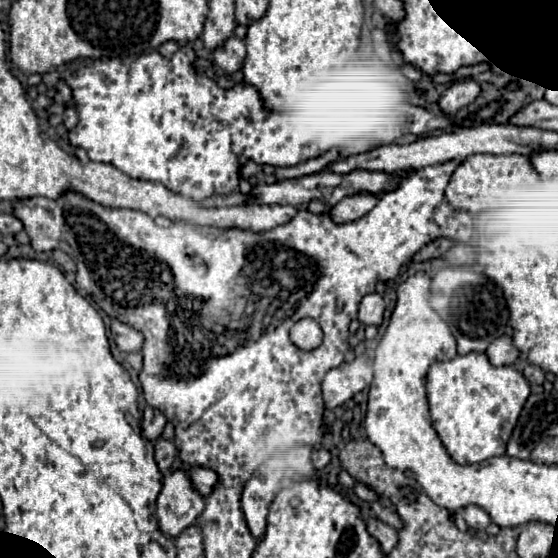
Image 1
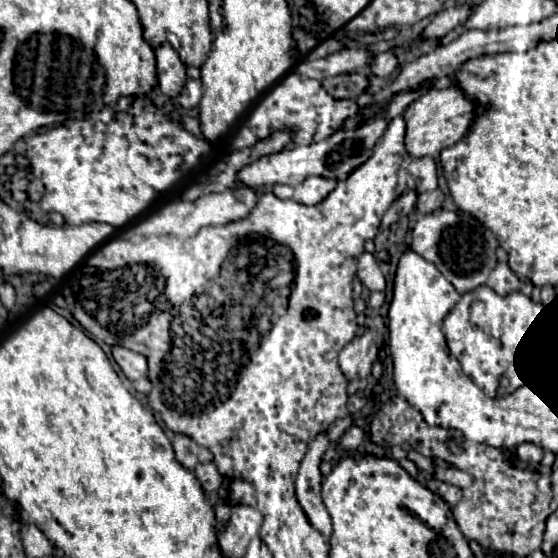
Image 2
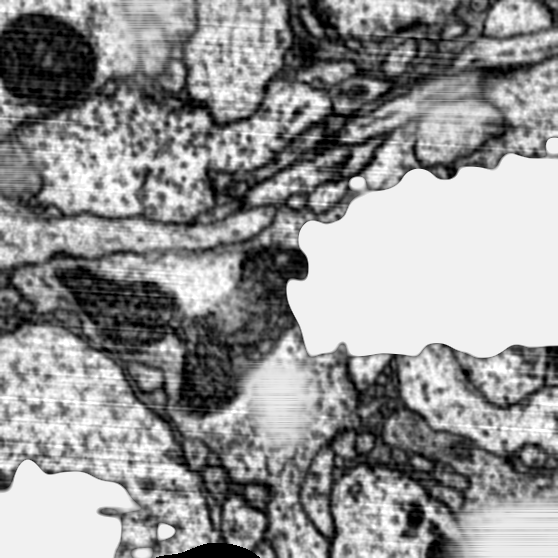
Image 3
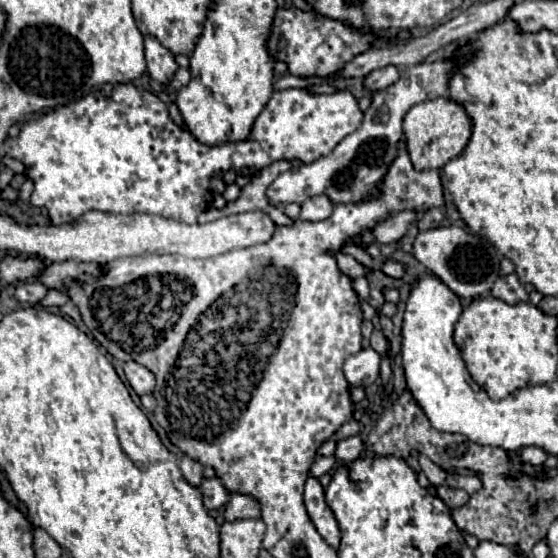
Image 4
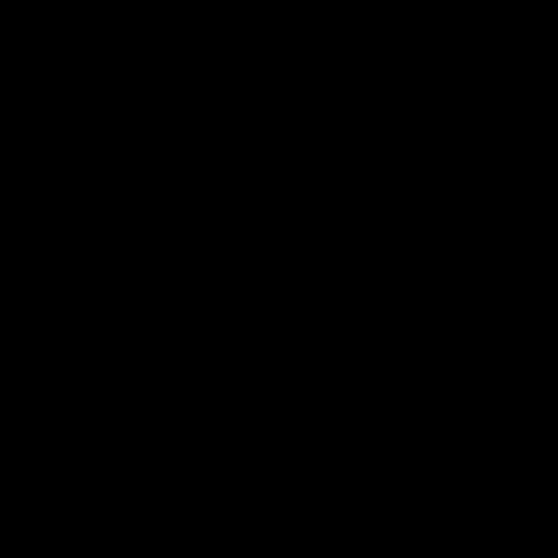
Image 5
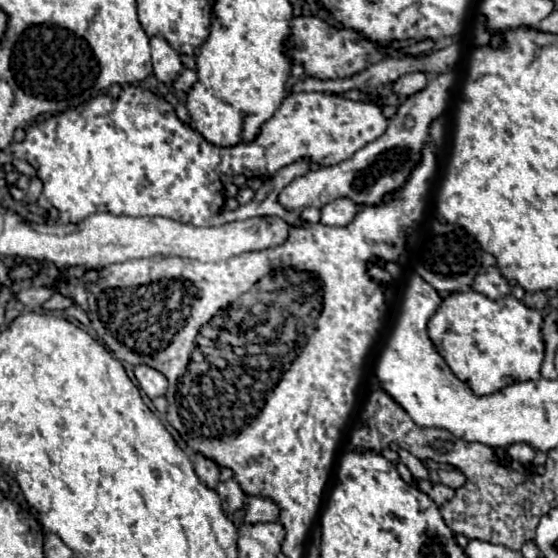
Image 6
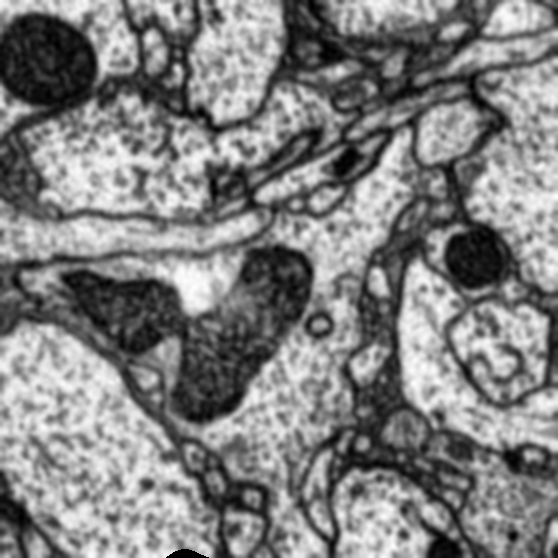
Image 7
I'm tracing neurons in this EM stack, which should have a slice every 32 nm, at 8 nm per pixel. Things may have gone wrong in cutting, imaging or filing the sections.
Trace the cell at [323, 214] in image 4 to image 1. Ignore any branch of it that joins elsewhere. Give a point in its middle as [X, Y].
[353, 208]

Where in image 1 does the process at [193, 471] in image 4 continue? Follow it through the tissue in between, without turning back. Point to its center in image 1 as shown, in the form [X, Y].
[154, 421]

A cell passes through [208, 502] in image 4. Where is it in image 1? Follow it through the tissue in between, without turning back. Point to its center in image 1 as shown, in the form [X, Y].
[166, 452]

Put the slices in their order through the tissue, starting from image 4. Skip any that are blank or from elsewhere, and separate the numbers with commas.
4, 6, 2, 7, 3, 1

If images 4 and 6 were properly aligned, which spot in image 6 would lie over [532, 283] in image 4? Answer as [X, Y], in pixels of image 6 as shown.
[514, 278]

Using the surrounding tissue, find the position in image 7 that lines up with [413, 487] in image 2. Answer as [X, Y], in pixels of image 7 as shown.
[418, 492]

